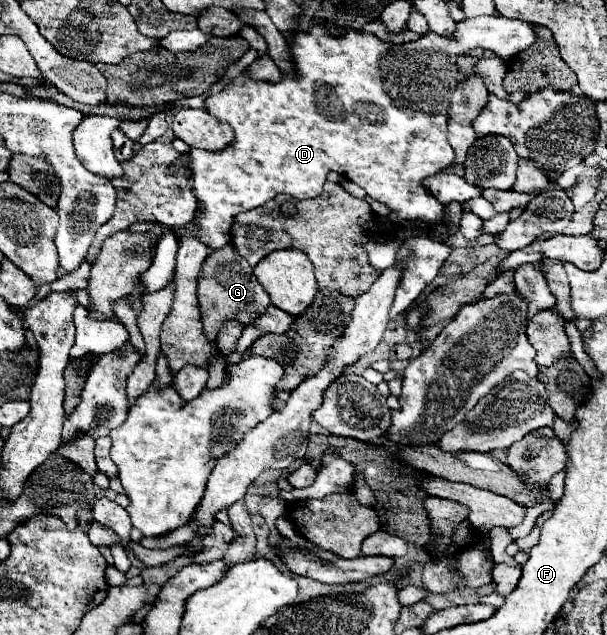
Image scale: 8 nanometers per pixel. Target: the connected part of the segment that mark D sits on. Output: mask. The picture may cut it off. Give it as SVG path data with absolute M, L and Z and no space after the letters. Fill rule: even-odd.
M474 17L456 23L454 37L444 37L428 31L410 43L390 43L378 39L374 33L348 31L344 37L332 37L326 25L318 23L310 29L298 29L288 39L288 53L294 63L294 75L282 73L278 83L252 79L248 69L242 69L230 79L224 89L210 95L204 107L220 123L226 123L234 131L234 141L220 151L192 151L194 161L194 195L200 201L202 213L194 219L200 227L200 237L208 247L224 247L230 243L230 225L234 215L260 207L278 193L292 195L294 199L312 199L322 191L326 175L330 171L360 185L372 199L392 209L390 217L378 217L384 233L390 225L400 221L442 221L442 203L422 183L424 179L442 173L454 163L454 149L448 143L448 109L450 97L460 83L458 57L482 47L494 49L502 59L518 55L536 41L534 25L520 19L506 17Z

